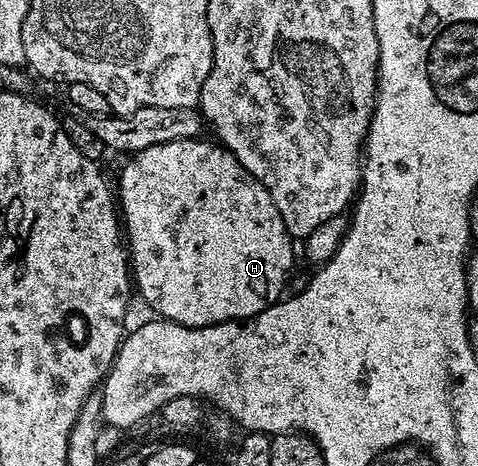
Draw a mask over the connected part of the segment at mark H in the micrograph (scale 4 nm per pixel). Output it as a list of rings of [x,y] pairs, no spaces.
[[[206,138],[197,140],[177,140],[164,142],[160,146],[148,146],[148,150],[133,153],[132,158],[122,168],[122,192],[120,188],[120,212],[124,217],[124,236],[128,241],[128,255],[132,265],[132,280],[136,292],[146,299],[151,313],[163,320],[171,320],[189,328],[203,328],[209,324],[223,324],[229,320],[248,320],[259,316],[268,306],[279,303],[283,299],[282,291],[286,288],[286,279],[294,268],[294,248],[292,238],[286,233],[284,218],[280,218],[280,210],[276,210],[276,202],[272,202],[272,194],[238,159],[223,148],[221,143],[209,144]]]

